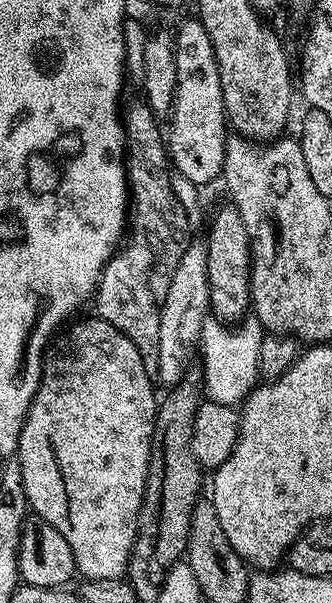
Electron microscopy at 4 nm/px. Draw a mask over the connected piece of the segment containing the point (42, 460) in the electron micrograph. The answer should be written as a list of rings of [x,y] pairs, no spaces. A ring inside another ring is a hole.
[[[98,318],[79,320],[63,337],[61,336],[48,347],[44,355],[43,377],[39,379],[39,389],[29,406],[23,429],[19,435],[18,458],[23,495],[27,497],[30,511],[38,519],[49,522],[49,526],[53,526],[53,530],[58,530],[61,538],[65,538],[65,542],[69,542],[69,550],[73,550],[75,566],[80,577],[83,576],[87,580],[122,580],[127,575],[127,563],[139,533],[139,515],[143,505],[143,491],[149,470],[151,439],[157,411],[156,385],[153,383],[153,377],[145,370],[145,362],[141,362],[141,354],[137,350],[137,346],[133,346],[133,342],[129,342],[129,338],[125,338],[125,334],[114,328],[107,320]]]

